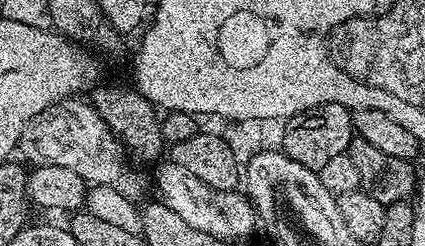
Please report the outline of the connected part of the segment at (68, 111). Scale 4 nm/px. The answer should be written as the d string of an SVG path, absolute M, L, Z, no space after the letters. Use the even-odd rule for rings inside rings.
M80 97L59 99L34 116L26 129L22 129L19 158L32 167L59 165L62 169L71 169L89 185L129 189L135 185L136 179L124 164L125 148L91 102L84 100L83 103L82 100Z

